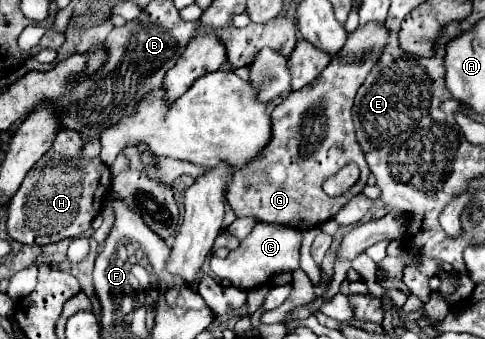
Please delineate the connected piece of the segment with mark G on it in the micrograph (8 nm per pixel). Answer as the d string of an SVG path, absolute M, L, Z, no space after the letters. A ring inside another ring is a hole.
M358 27L348 35L344 45L344 51L358 51L358 57L342 53L336 57L336 61L328 63L328 67L312 85L306 85L300 91L292 91L278 107L274 107L272 141L256 163L234 171L232 183L228 187L226 199L236 217L254 217L264 223L280 223L304 231L332 219L352 195L362 191L370 169L366 165L364 151L358 149L350 109L354 105L356 91L364 83L364 77L370 73L372 65L376 65L386 39L386 27ZM348 161L356 161L360 167L360 179L348 193L340 197L328 197L322 191L324 179L334 175Z

